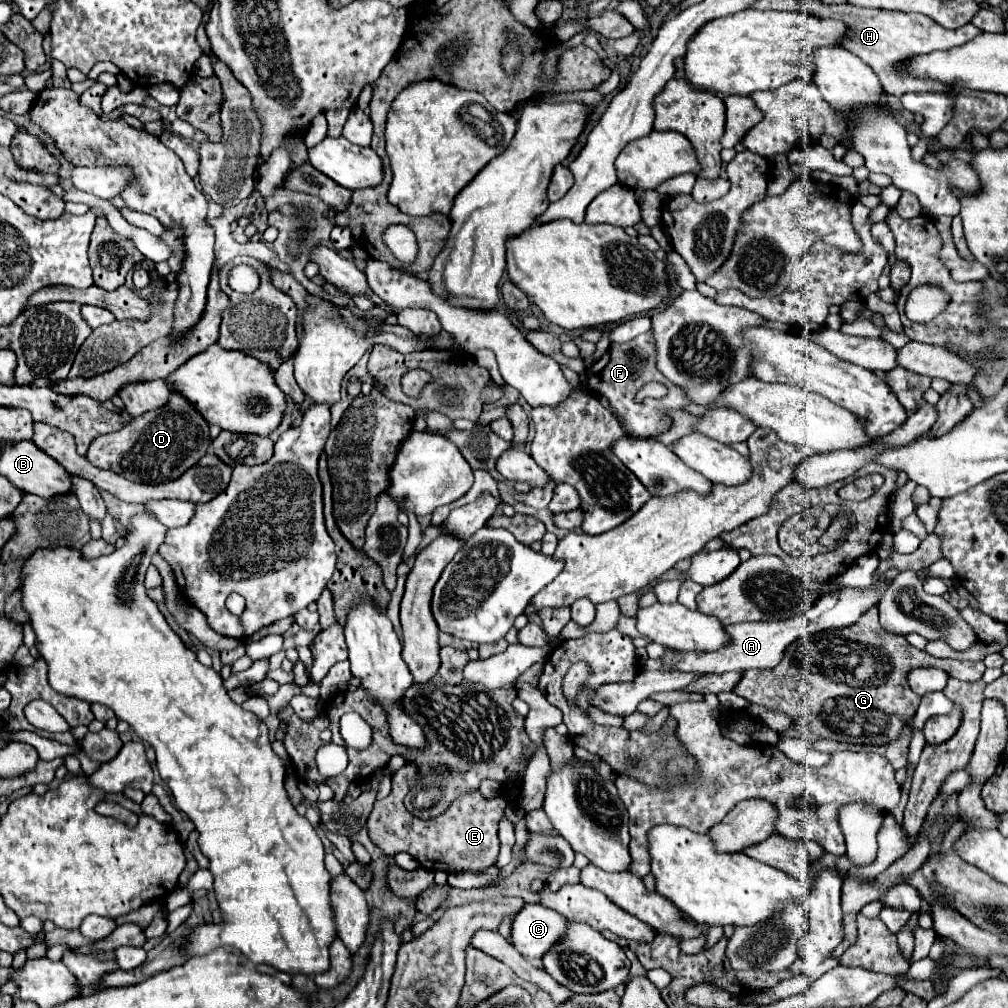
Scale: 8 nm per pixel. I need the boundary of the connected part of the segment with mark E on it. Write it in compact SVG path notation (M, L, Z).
M406 763L404 767L400 767L394 775L392 775L392 791L388 797L384 797L382 801L374 803L372 813L368 815L368 835L370 841L380 847L386 855L394 855L394 853L408 853L412 855L424 869L442 869L446 873L460 873L460 871L470 871L470 873L484 873L488 867L496 865L498 859L498 851L500 851L500 841L498 841L498 821L504 815L504 807L506 801L504 797L496 797L496 799L486 799L482 797L482 793L470 791L470 793L462 793L448 809L446 813L434 817L434 819L420 819L414 813L410 813L404 805L404 797L412 791L414 781L420 781L420 769L414 763Z

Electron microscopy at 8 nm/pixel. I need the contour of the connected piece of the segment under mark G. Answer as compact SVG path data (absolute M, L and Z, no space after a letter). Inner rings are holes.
M872 609L864 613L852 627L820 631L816 635L798 639L788 647L782 663L776 665L774 671L744 671L744 677L736 685L734 693L770 711L786 713L794 725L804 727L820 737L858 745L882 745L900 735L900 729L920 705L921 697L906 684L908 671L916 667L940 668L950 677L968 682L982 679L986 669L982 661L940 659L912 647L906 637L884 631L878 623L878 609ZM780 675L796 677L808 685L806 693L792 695L792 691L786 691L782 705Z

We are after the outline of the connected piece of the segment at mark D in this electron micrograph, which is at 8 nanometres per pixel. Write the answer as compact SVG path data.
M170 387L168 403L156 411L146 411L144 415L132 417L132 421L122 427L122 431L96 437L86 459L100 469L110 469L126 477L128 481L160 485L178 479L184 475L184 471L194 467L210 449L210 443L212 439L208 421L204 421L200 411L196 411L196 407L192 407L184 395Z

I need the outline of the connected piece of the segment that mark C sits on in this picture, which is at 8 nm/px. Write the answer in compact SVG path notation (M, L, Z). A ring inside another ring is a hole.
M528 903L512 921L514 947L528 959L542 959L544 951L550 951L568 933L568 923L552 909Z

